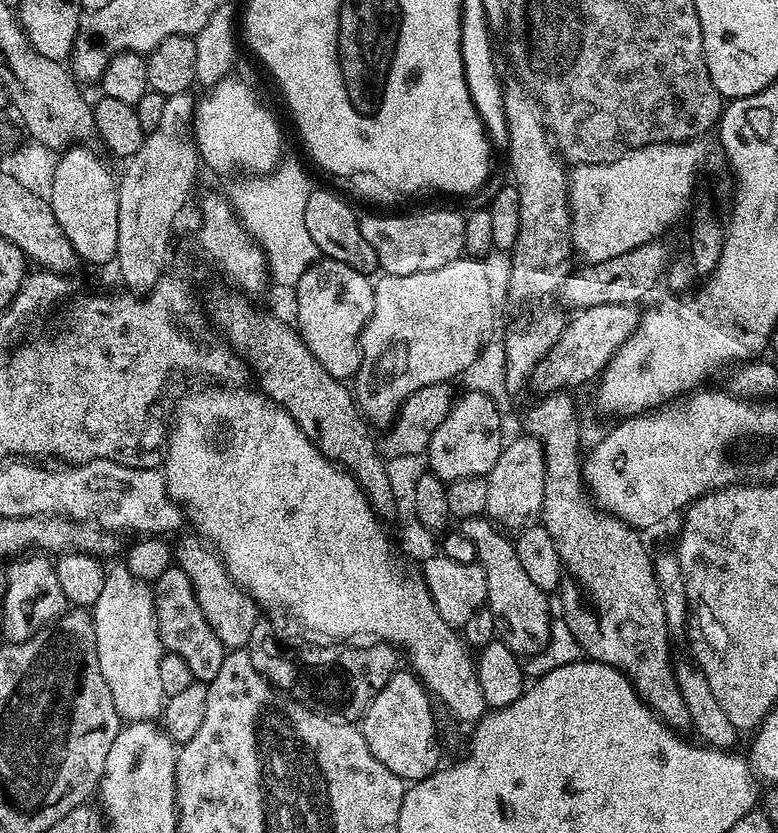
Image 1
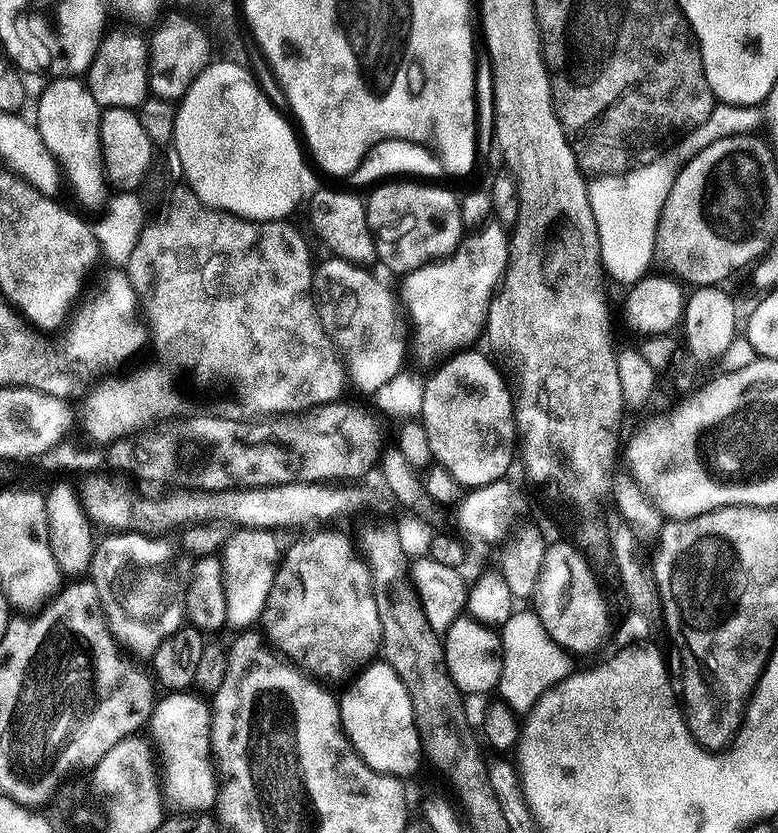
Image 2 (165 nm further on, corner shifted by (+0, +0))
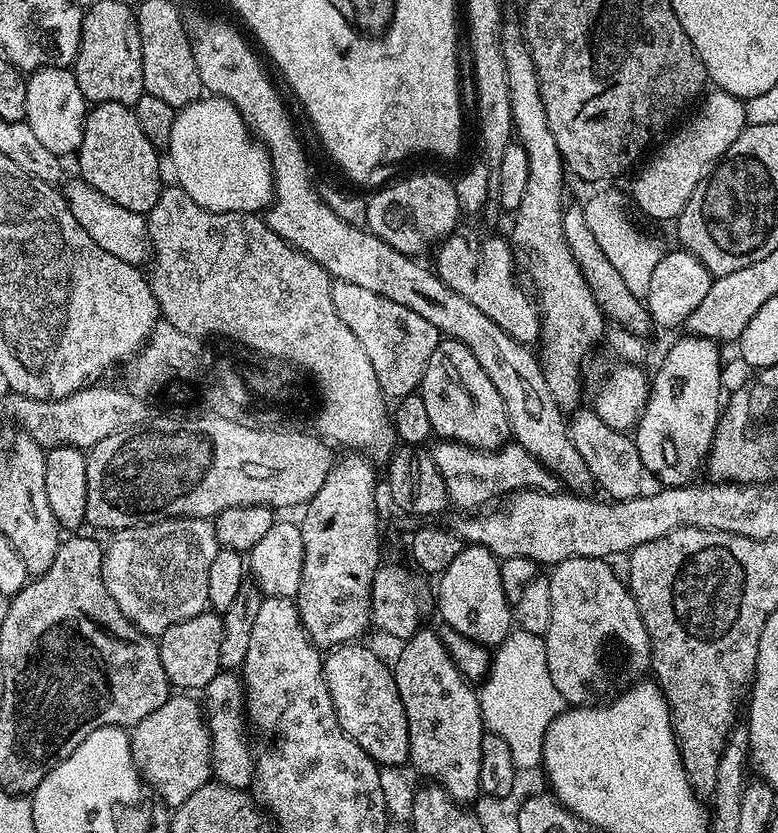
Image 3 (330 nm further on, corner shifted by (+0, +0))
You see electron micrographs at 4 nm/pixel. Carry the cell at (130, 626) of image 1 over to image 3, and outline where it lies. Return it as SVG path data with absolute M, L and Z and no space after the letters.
M191 514L179 515L173 520L156 518L151 522L136 522L140 524L133 528L121 527L115 533L117 536L104 548L102 582L106 590L110 590L110 598L118 602L118 610L126 614L134 627L153 638L160 637L163 632L170 630L170 626L184 622L186 618L194 618L208 608L206 574L210 570L210 562L214 562L214 554L221 550L216 540L216 525L211 519Z

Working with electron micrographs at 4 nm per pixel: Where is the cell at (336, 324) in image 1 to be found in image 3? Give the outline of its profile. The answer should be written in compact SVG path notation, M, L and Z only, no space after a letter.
M336 280L332 286L332 297L338 318L342 318L342 322L354 330L354 338L362 342L362 350L366 350L366 358L370 358L374 374L378 374L378 386L385 397L413 395L419 389L422 374L426 374L426 362L430 362L430 354L434 354L442 334L430 326L422 314L414 314L414 310L398 306L398 302L376 294L374 290L356 286L354 282Z

